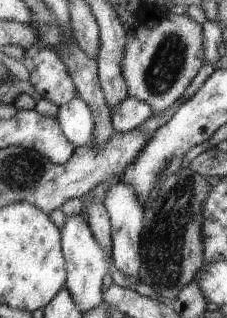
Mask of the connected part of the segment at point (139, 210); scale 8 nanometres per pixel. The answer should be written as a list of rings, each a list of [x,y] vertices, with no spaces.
[[[120,180],[108,189],[103,201],[112,228],[110,258],[112,259],[113,269],[120,270],[129,278],[129,282],[137,285],[139,282],[142,282],[140,273],[142,261],[140,257],[140,236],[143,230],[144,206],[138,201],[135,189]]]

